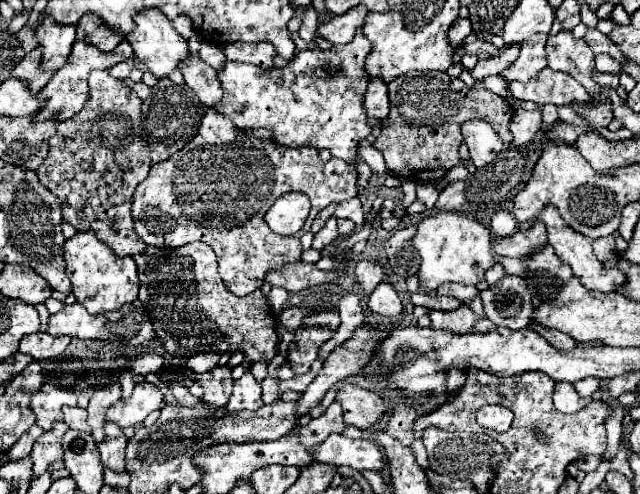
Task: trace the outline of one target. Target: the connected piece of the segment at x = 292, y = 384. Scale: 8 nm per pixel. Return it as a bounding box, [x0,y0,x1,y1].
[279,372,316,395]

